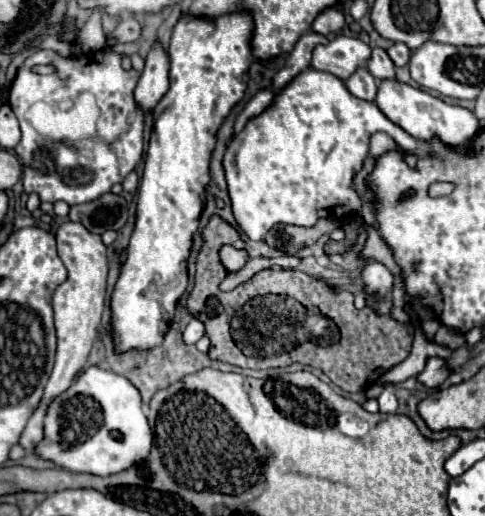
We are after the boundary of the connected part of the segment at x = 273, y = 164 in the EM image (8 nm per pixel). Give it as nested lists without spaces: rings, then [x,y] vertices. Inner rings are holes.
[[[312,67],[294,77],[292,83],[274,97],[274,103],[262,115],[248,121],[246,127],[242,129],[242,137],[238,135],[228,145],[224,155],[224,169],[232,213],[238,227],[252,241],[262,239],[276,223],[312,227],[318,219],[336,219],[336,211],[342,209],[358,213],[362,207],[362,199],[356,193],[352,181],[354,175],[362,169],[364,159],[368,157],[368,143],[374,133],[388,133],[402,151],[418,149],[418,141],[412,139],[406,131],[398,129],[376,107],[376,103],[354,97],[338,77]]]

